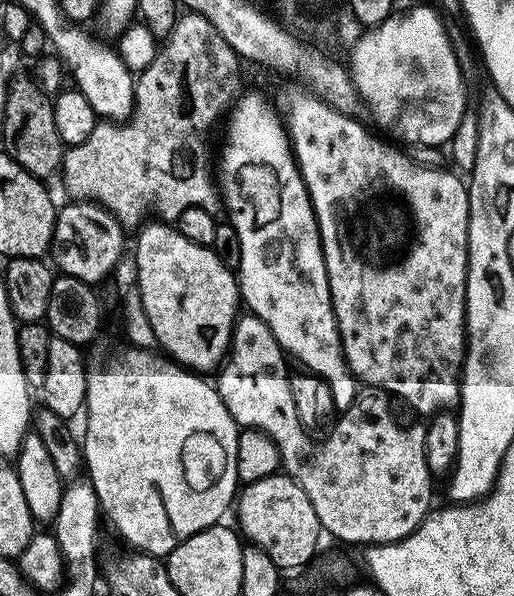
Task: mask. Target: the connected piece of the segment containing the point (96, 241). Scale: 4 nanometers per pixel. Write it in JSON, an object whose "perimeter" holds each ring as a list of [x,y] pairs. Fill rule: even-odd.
{"perimeter":[[[75,200],[67,204],[69,206],[61,205],[56,211],[50,247],[51,261],[61,275],[97,284],[96,282],[102,281],[119,264],[120,257],[124,254],[125,231],[115,215],[103,206]]]}

